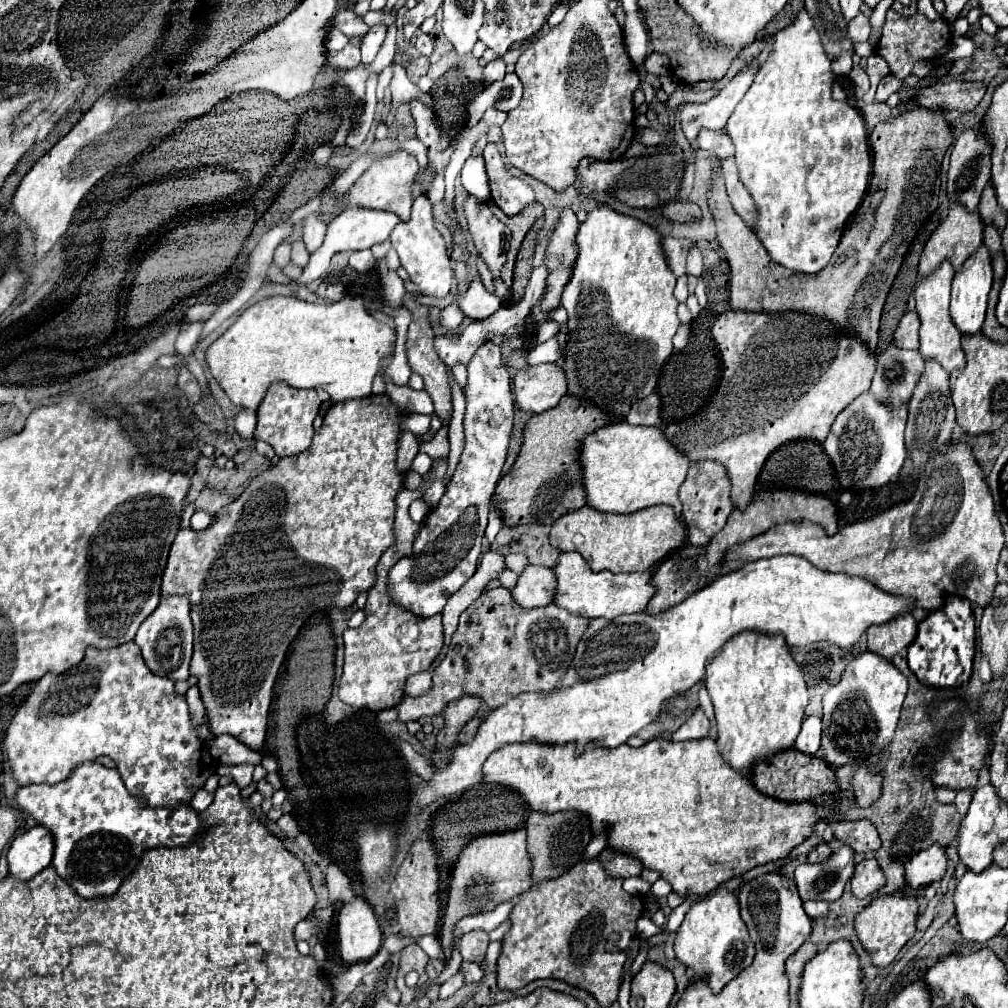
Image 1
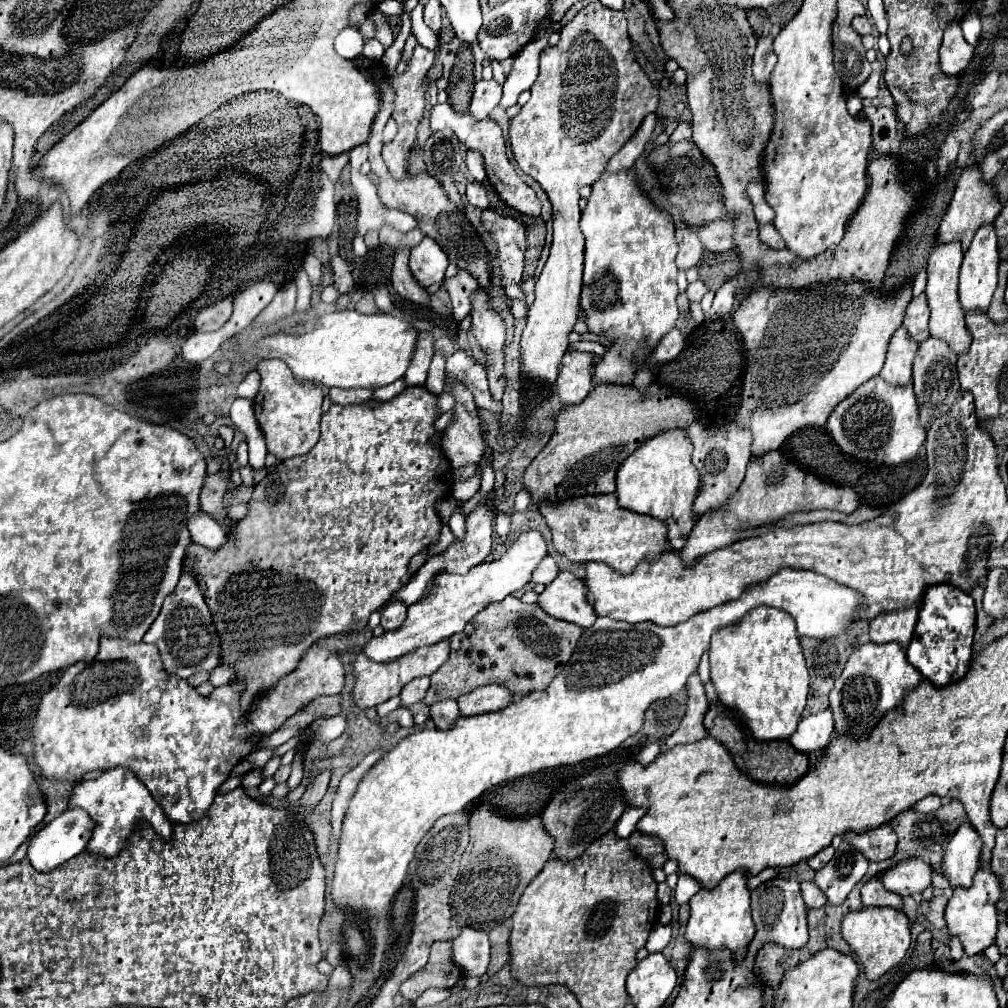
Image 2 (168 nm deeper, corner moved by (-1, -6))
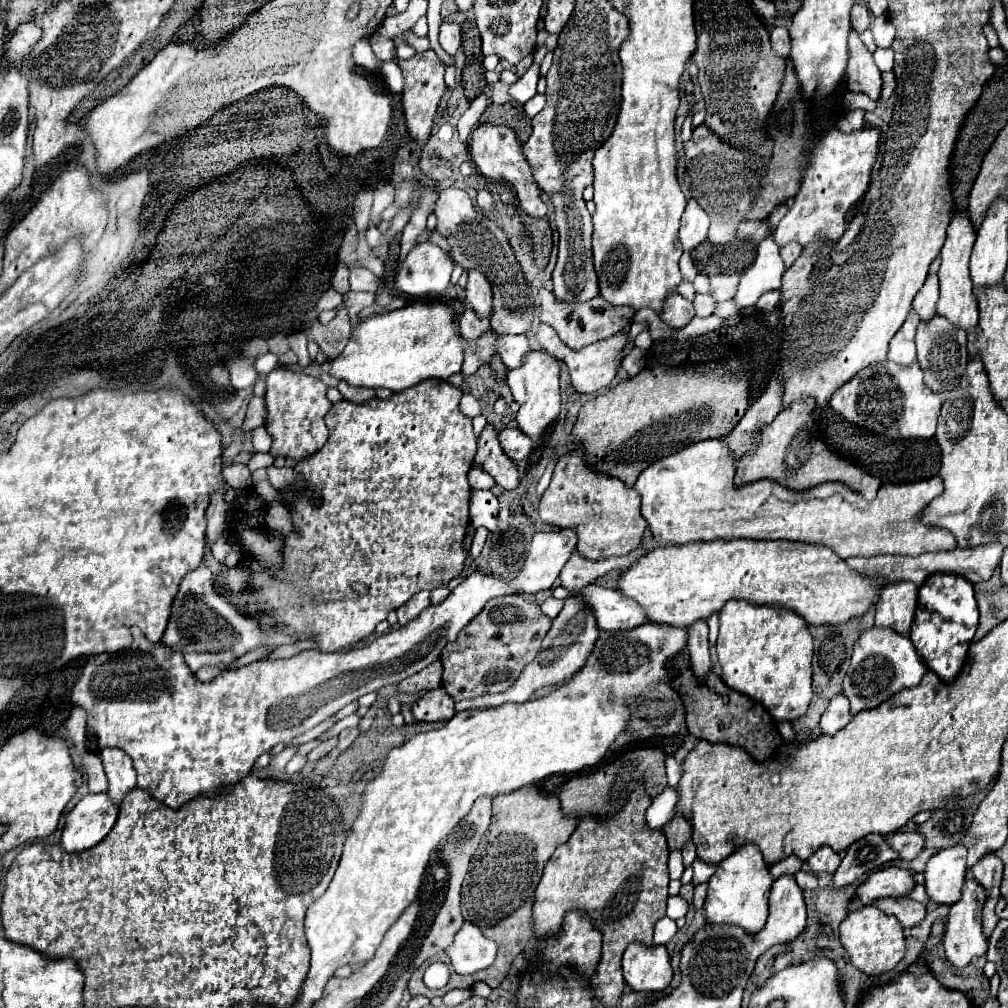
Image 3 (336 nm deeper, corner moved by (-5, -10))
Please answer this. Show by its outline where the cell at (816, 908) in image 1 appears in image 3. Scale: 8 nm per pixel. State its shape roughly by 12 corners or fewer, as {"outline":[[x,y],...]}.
{"outline":[[796,873],[796,883],[802,891],[816,889],[814,873]]}

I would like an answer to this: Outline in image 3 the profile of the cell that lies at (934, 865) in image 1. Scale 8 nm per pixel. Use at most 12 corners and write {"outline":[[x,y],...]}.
{"outline":[[886,867],[856,889],[864,905],[908,895],[914,871]]}

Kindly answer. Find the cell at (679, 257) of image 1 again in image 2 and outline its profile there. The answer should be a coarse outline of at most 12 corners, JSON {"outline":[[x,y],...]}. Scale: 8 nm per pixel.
{"outline":[[690,227],[678,237],[676,263],[686,271],[698,267],[702,243]]}

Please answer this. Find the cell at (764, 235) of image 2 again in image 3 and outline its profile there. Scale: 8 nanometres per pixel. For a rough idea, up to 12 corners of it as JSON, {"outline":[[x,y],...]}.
{"outline":[[788,243],[780,247],[780,257],[784,265],[798,259],[802,247],[798,243]]}

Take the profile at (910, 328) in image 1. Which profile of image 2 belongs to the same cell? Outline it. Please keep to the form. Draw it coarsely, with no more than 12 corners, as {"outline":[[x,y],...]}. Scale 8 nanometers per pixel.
{"outline":[[926,295],[910,301],[904,327],[922,343],[928,333],[930,307]]}

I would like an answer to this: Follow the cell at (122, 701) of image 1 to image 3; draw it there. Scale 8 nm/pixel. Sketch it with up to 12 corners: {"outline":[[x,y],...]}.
{"outline":[[570,529],[366,647],[200,683],[130,629],[72,687],[98,753],[170,809],[428,667],[498,595],[548,591]]}

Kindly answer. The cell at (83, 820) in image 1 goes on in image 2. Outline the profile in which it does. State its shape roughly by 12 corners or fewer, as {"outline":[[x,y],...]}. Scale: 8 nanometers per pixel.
{"outline":[[130,769],[80,781],[70,807],[90,813],[86,849],[120,853],[140,819],[162,839],[172,823]]}

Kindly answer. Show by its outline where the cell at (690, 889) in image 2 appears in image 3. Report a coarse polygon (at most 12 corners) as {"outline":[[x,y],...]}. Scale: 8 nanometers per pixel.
{"outline":[[698,859],[692,863],[694,877],[692,885],[706,883],[716,871],[714,865],[702,863]]}

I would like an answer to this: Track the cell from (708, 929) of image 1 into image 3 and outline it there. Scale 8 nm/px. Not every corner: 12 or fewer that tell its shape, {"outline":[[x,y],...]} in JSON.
{"outline":[[754,845],[708,881],[708,925],[758,933],[772,877]]}

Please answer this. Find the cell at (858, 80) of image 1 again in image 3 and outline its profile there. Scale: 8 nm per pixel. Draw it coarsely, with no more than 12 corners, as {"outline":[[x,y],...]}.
{"outline":[[892,71],[882,73],[882,97],[880,101],[888,101],[896,79]]}

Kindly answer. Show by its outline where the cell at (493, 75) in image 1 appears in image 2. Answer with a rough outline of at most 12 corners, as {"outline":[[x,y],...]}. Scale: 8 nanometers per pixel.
{"outline":[[478,81],[468,113],[480,121],[500,103],[502,87]]}

